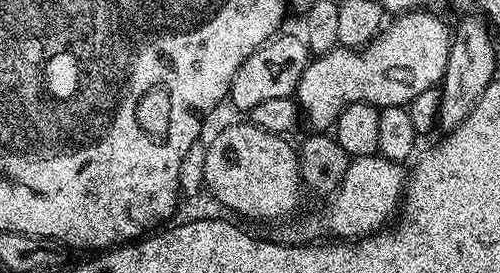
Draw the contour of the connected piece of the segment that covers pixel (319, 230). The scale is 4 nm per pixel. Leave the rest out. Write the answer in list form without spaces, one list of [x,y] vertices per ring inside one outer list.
[[[379,154],[353,158],[347,163],[341,184],[322,210],[289,219],[288,228],[274,229],[268,234],[269,239],[282,245],[303,246],[323,240],[352,240],[376,232],[399,209],[407,177],[401,163],[392,162]]]

